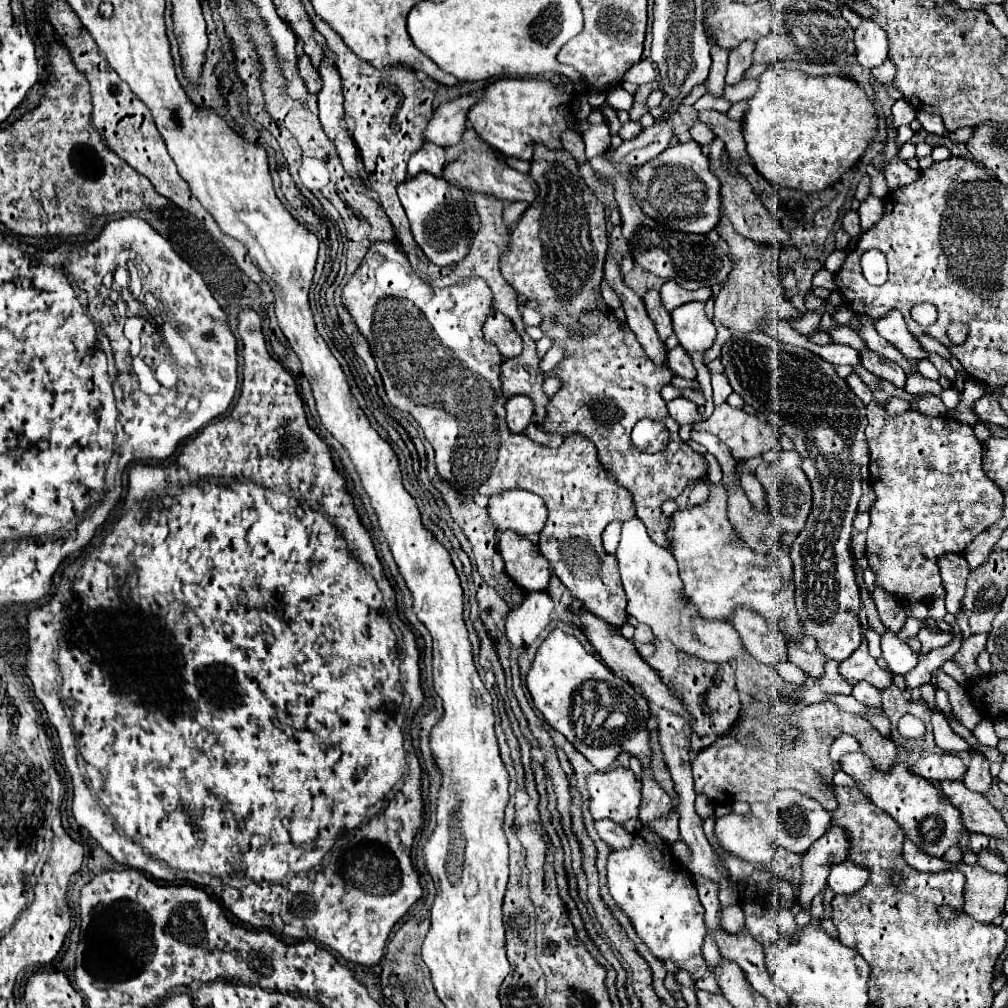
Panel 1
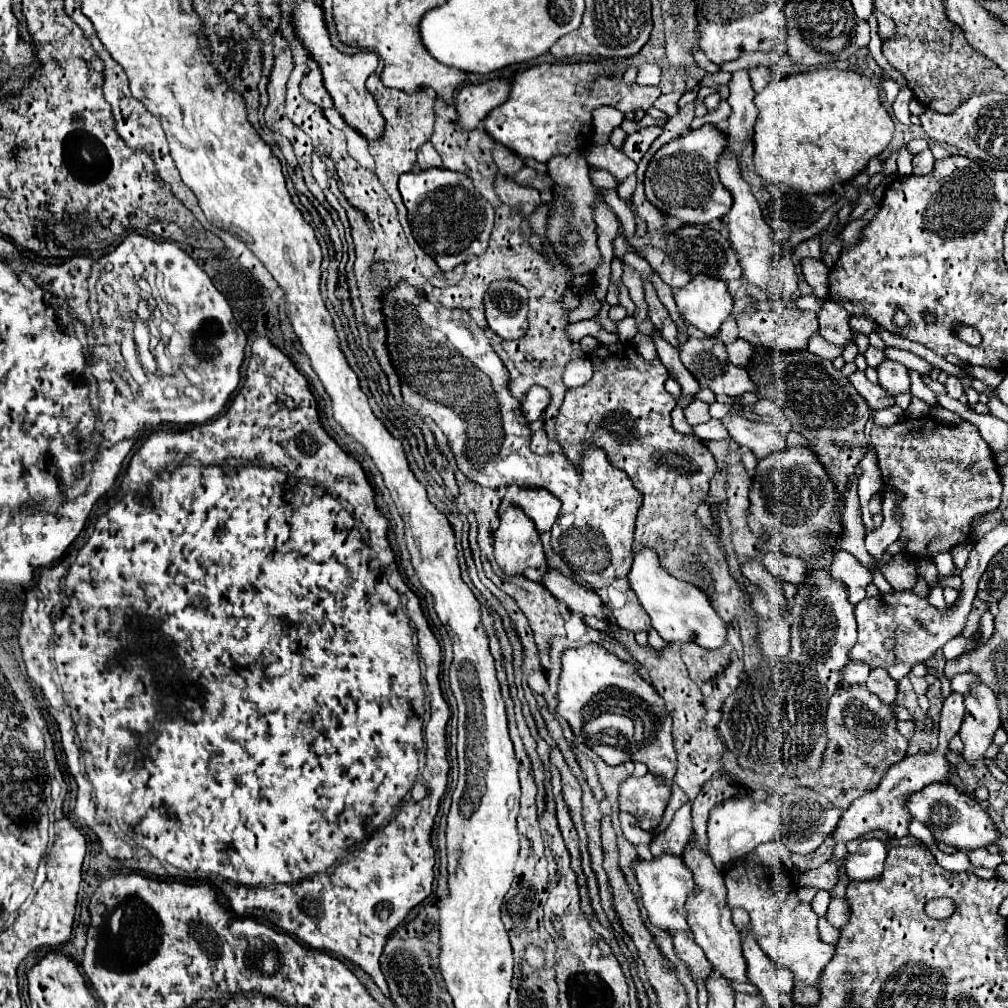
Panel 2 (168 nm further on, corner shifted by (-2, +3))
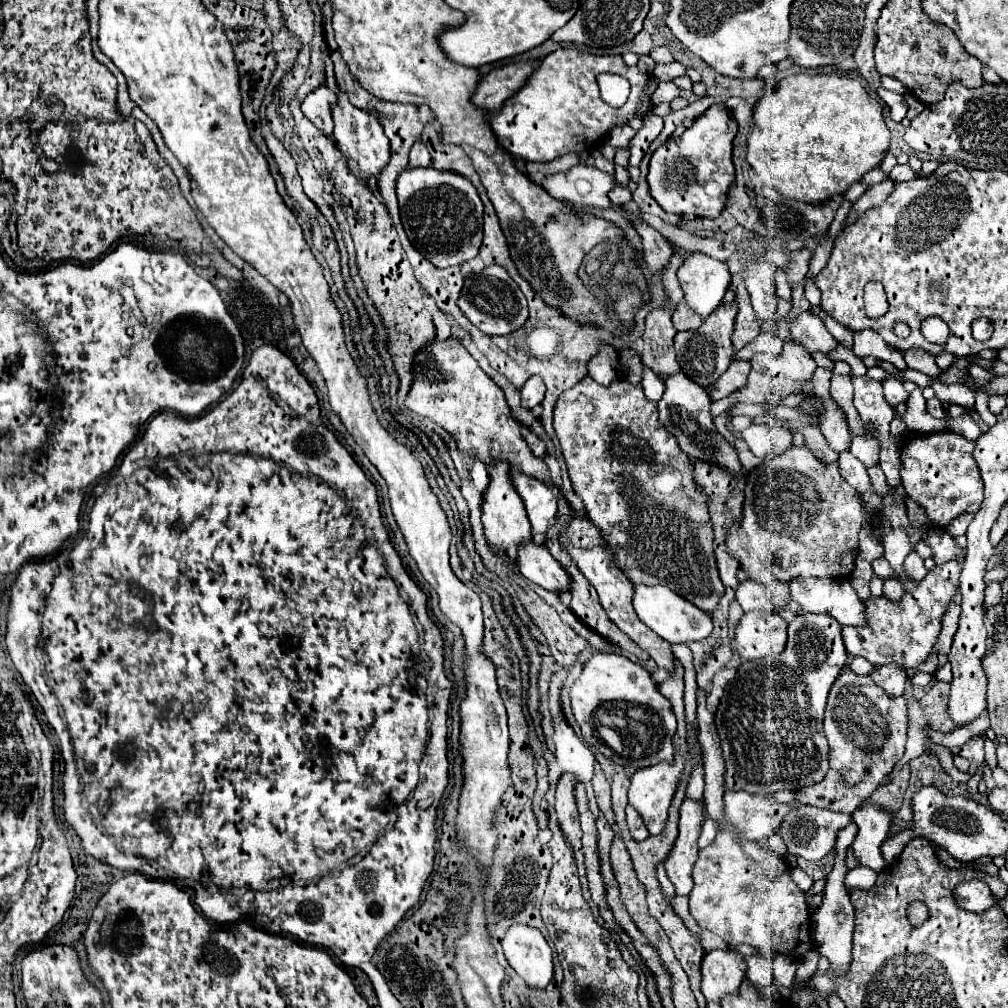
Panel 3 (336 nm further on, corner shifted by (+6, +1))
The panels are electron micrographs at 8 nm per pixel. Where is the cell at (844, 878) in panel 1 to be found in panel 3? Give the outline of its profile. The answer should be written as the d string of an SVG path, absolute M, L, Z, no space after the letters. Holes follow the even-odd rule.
M865 806L865 808L855 810L853 820L859 826L859 834L851 846L851 852L857 860L857 864L869 866L869 868L881 872L885 868L885 862L881 858L879 846L887 838L889 830L893 826L891 814L877 806Z

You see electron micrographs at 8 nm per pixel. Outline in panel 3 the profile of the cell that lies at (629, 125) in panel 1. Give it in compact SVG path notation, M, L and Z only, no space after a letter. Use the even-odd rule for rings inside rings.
M647 114L647 118L643 118L641 130L637 130L635 138L629 142L629 154L631 154L629 156L629 166L639 166L645 150L659 136L661 130L663 130L663 120L659 116Z

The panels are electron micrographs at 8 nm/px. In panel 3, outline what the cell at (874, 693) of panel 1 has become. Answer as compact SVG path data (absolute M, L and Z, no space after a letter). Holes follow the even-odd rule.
M887 664L887 666L875 668L871 672L871 680L875 684L879 684L879 688L883 688L889 696L901 696L905 690L907 674L905 674L905 670L897 668L895 664Z

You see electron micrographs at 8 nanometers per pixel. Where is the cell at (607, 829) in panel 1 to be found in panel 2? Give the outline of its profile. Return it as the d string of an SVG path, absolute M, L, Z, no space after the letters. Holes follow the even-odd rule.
M621 812L621 814L619 814L619 818L621 818L623 834L625 834L625 838L627 838L631 844L639 846L639 844L649 844L649 842L651 842L651 838L653 838L653 836L651 836L651 832L641 830L633 814L629 814L629 812Z

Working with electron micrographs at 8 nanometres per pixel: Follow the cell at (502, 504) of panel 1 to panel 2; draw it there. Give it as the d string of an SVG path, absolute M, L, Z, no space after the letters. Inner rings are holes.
M513 484L513 486L509 486L505 500L521 506L527 512L527 516L535 522L539 532L551 530L551 526L557 520L559 508L561 508L559 498L555 498L545 488L533 488L533 486L521 488L521 486Z

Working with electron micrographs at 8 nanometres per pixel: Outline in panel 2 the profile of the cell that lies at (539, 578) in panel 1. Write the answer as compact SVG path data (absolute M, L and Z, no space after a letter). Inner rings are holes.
M511 504L503 510L493 538L495 560L507 574L523 574L527 568L539 568L545 564L539 532L519 506Z

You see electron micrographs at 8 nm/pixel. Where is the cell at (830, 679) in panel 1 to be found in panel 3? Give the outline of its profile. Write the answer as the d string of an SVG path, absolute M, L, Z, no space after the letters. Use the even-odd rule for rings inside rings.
M855 656L855 658L851 660L849 668L851 668L851 672L855 672L855 674L867 676L867 674L873 670L873 664L871 664L871 662L867 662L867 660L865 660L865 658L861 658L861 656Z

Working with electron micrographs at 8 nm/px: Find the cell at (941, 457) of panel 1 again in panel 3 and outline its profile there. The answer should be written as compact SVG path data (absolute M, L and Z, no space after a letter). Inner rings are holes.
M909 432L899 452L901 484L911 500L915 500L937 530L945 530L953 518L963 512L979 512L983 504L983 480L975 464L975 442L957 432L921 434Z

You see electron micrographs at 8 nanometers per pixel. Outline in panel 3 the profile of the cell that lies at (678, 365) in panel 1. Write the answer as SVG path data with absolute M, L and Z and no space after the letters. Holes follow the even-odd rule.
M733 302L721 304L711 318L707 318L697 330L689 332L677 332L675 336L675 352L681 366L681 372L695 380L699 386L709 388L715 384L715 380L729 368L733 360L733 346L731 346L731 332L733 332L733 320L737 314L737 306Z

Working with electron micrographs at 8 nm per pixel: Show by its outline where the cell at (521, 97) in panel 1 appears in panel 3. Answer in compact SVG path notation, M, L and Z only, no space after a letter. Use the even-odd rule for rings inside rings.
M559 48L539 62L527 84L513 94L499 112L489 116L489 126L499 146L513 158L525 162L553 162L563 154L587 150L591 144L603 140L611 128L633 118L647 82L649 78L641 76L637 66L625 66L621 56L593 56L577 48ZM601 72L619 74L631 82L631 94L621 108L611 108L601 100L595 80Z

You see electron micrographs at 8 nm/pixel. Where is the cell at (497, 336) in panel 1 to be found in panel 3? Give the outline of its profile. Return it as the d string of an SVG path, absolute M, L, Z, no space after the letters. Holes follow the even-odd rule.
M487 266L483 272L465 280L459 308L463 314L487 336L507 336L521 328L529 316L527 300L517 286L517 282L501 268L501 266Z

